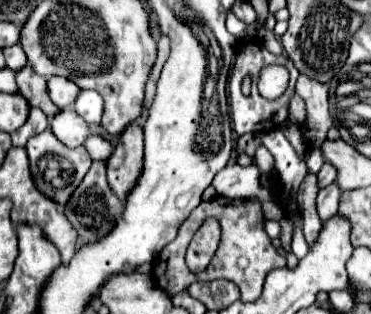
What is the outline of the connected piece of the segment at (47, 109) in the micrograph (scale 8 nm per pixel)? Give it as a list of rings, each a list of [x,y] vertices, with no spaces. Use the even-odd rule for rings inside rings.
[[[26,65],[24,69],[16,73],[16,81],[18,81],[22,97],[26,97],[26,101],[32,107],[40,107],[48,117],[54,117],[56,113],[60,113],[60,109],[54,107],[54,103],[50,101],[46,93],[46,77],[36,75],[30,65]]]

